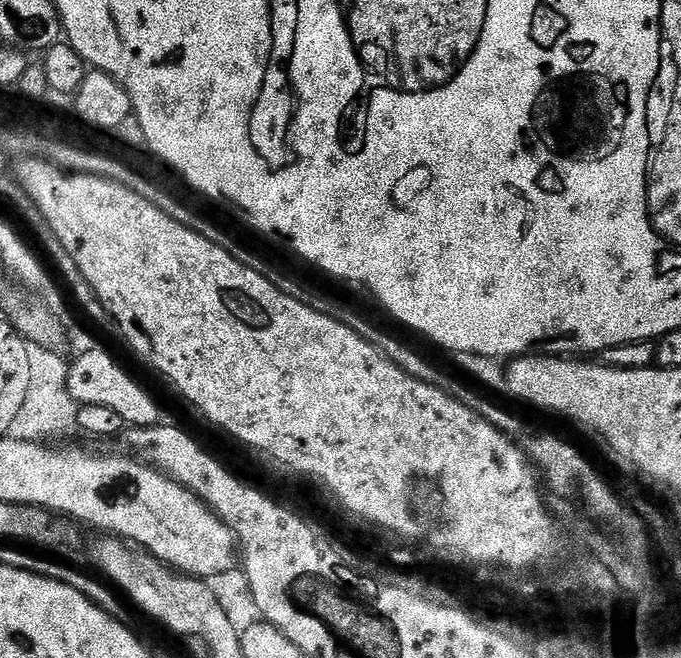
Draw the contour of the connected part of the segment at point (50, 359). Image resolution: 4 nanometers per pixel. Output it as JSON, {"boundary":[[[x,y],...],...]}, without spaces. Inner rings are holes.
{"boundary":[[[32,346],[28,349],[30,361],[30,386],[26,393],[23,405],[18,409],[18,415],[10,425],[7,439],[41,441],[62,432],[73,431],[76,428],[76,419],[80,405],[74,398],[70,398],[68,389],[67,359],[60,358],[59,351],[50,348]]]}

